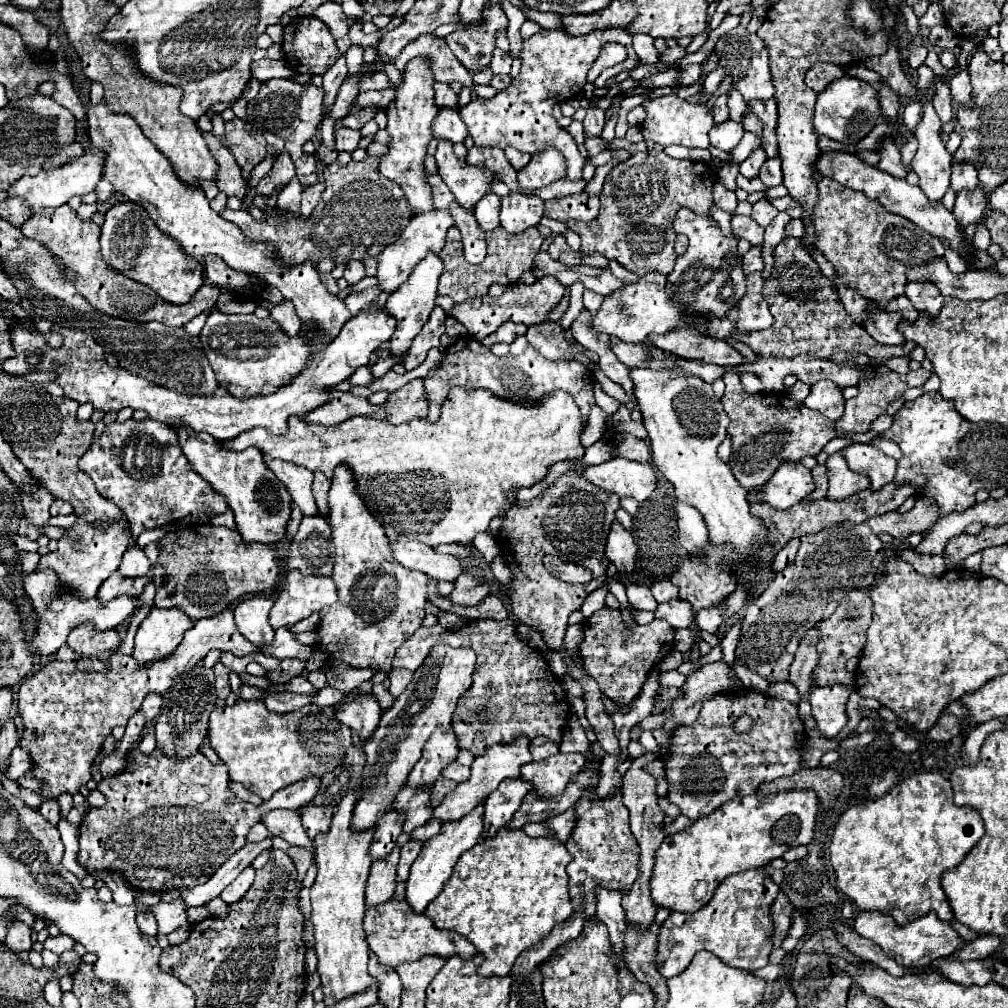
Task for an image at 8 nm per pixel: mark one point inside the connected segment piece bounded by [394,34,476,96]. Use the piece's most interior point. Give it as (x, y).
(445, 68)

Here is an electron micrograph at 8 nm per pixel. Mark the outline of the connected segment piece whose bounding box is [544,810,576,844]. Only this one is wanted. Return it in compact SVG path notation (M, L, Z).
M566 810L564 814L560 814L560 816L556 816L556 818L550 818L550 820L546 820L544 824L550 828L550 832L554 834L554 838L558 838L562 844L566 844L566 842L568 842L566 838L568 838L570 832L574 830L576 814L572 814L572 810Z

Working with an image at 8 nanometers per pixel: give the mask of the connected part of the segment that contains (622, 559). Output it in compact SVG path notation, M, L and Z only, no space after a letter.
M614 520L606 542L606 558L618 568L620 574L632 574L636 566L636 554L638 548L632 534L624 530L618 520Z

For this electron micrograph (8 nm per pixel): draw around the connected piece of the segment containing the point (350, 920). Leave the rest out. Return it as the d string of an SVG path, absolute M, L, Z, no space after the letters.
M346 794L332 818L328 834L314 838L318 876L310 888L312 896L312 924L314 924L314 950L318 956L318 974L324 990L324 1004L332 1006L352 994L360 994L374 984L376 978L368 974L368 944L362 930L364 920L364 888L372 860L368 858L368 846L372 842L372 830L364 834L350 832L350 818L358 794Z

